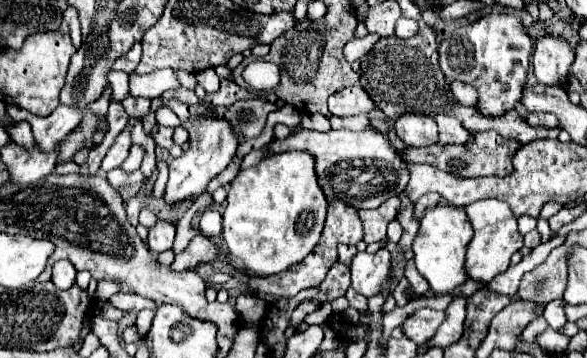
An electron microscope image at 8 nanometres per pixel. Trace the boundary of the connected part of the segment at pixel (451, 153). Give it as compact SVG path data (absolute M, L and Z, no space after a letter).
M485 130L475 134L475 142L471 144L471 150L465 150L463 146L425 146L425 148L403 148L397 150L397 156L403 162L415 162L415 164L433 164L435 168L441 168L449 174L457 174L461 178L473 178L473 176L509 176L513 172L513 156L519 150L519 142L507 140L495 130Z

